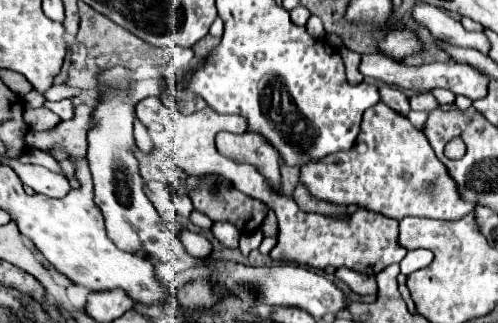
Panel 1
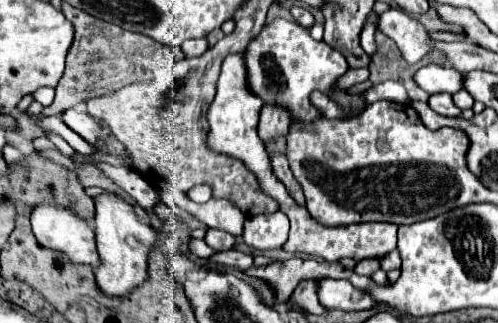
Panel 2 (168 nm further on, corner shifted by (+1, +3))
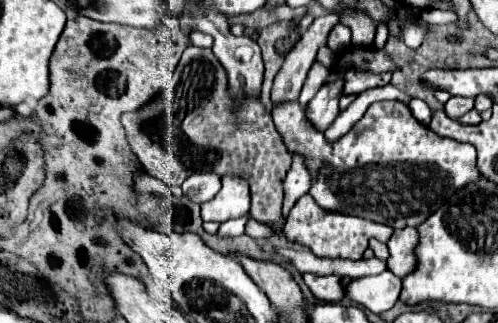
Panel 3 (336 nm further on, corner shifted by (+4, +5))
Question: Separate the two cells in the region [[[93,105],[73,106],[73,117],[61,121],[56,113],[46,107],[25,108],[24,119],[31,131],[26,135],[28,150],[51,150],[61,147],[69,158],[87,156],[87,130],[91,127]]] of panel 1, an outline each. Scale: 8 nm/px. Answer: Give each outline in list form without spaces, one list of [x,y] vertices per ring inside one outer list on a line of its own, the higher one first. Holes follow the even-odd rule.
[[[93,105],[73,106],[73,117],[61,121],[57,127],[47,131],[29,131],[26,135],[28,150],[51,150],[61,147],[69,158],[76,155],[87,156],[87,130],[91,127],[91,110]]]
[[[46,107],[25,108],[24,119],[33,131],[47,131],[60,124],[61,119]]]

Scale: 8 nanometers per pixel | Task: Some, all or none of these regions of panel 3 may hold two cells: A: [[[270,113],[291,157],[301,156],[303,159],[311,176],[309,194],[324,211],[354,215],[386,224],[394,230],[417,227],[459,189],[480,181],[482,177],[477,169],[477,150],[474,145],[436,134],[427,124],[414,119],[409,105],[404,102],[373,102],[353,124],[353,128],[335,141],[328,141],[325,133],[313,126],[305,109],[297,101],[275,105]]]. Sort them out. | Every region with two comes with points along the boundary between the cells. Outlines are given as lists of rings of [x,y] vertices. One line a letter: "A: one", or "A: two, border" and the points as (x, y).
A: one

